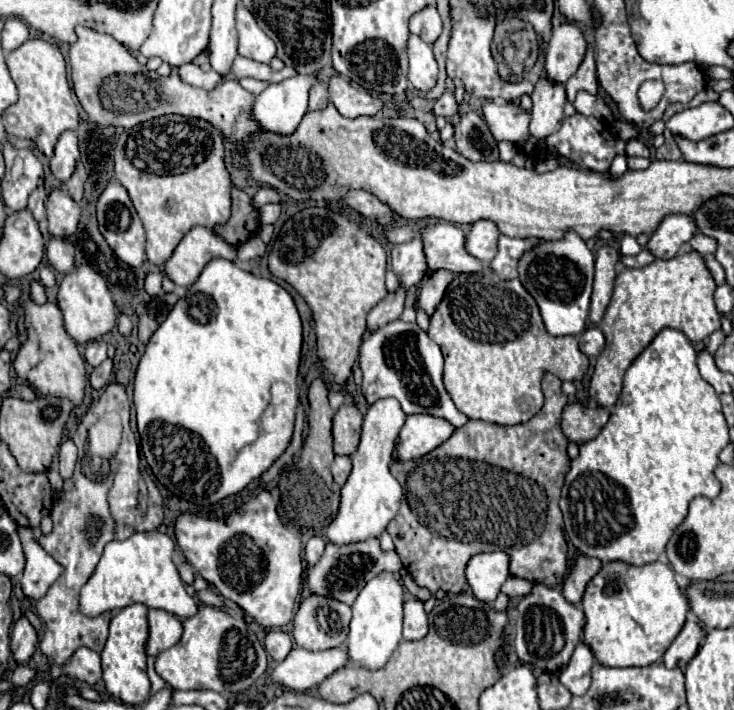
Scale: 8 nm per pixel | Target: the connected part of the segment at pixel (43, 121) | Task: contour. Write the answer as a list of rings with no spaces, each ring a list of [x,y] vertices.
[[[28,40],[6,56],[6,64],[18,88],[18,102],[2,112],[2,124],[10,136],[34,140],[38,150],[50,158],[58,136],[78,128],[78,106],[66,80],[66,62],[56,44]]]

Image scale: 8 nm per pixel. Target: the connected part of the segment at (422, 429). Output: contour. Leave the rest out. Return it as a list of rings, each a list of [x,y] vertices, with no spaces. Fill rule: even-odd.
[[[414,414],[406,416],[406,422],[400,430],[396,452],[400,460],[408,462],[420,458],[446,442],[454,432],[454,426],[444,418],[428,416],[428,414]]]

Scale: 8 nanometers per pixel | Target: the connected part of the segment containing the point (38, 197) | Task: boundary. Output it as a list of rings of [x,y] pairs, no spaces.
[[[36,188],[36,192],[34,192],[34,194],[30,196],[30,200],[28,200],[28,210],[32,212],[32,216],[34,216],[38,222],[46,216],[44,198],[46,198],[46,194],[44,194],[40,188]]]

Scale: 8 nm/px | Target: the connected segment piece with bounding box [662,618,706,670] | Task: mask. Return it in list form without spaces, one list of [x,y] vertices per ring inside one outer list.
[[[694,618],[686,620],[682,632],[676,636],[676,640],[670,644],[670,648],[664,654],[662,664],[666,668],[676,668],[680,666],[682,670],[686,668],[686,664],[694,658],[694,654],[698,652],[700,640],[704,638],[704,630],[698,626],[698,622]]]

